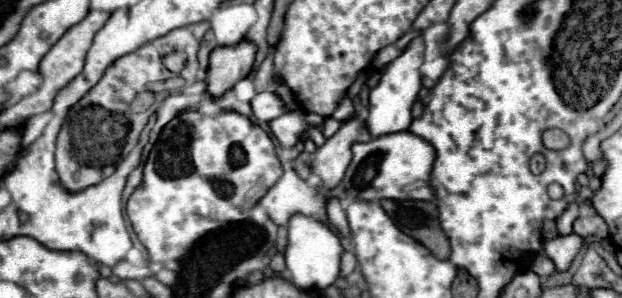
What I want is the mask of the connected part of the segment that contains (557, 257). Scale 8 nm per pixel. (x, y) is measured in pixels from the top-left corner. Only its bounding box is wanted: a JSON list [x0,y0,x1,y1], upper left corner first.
[543,234,599,270]

